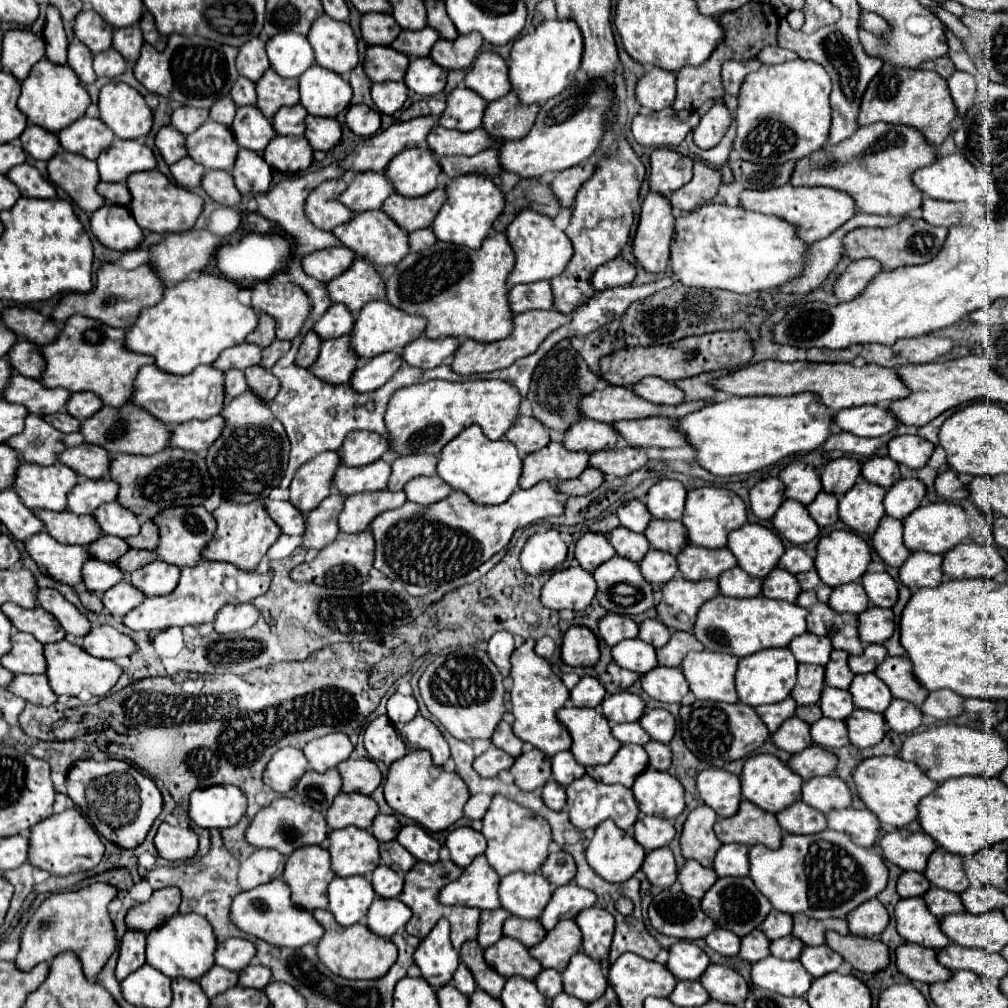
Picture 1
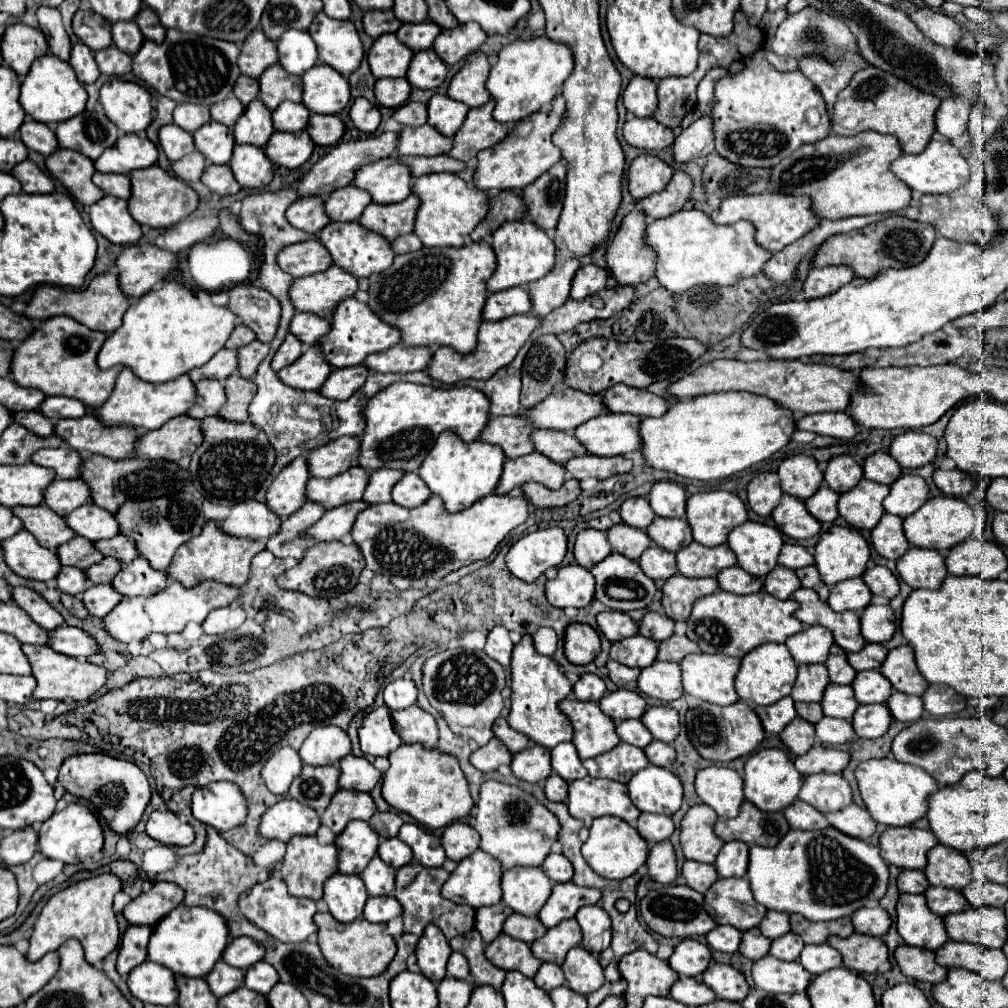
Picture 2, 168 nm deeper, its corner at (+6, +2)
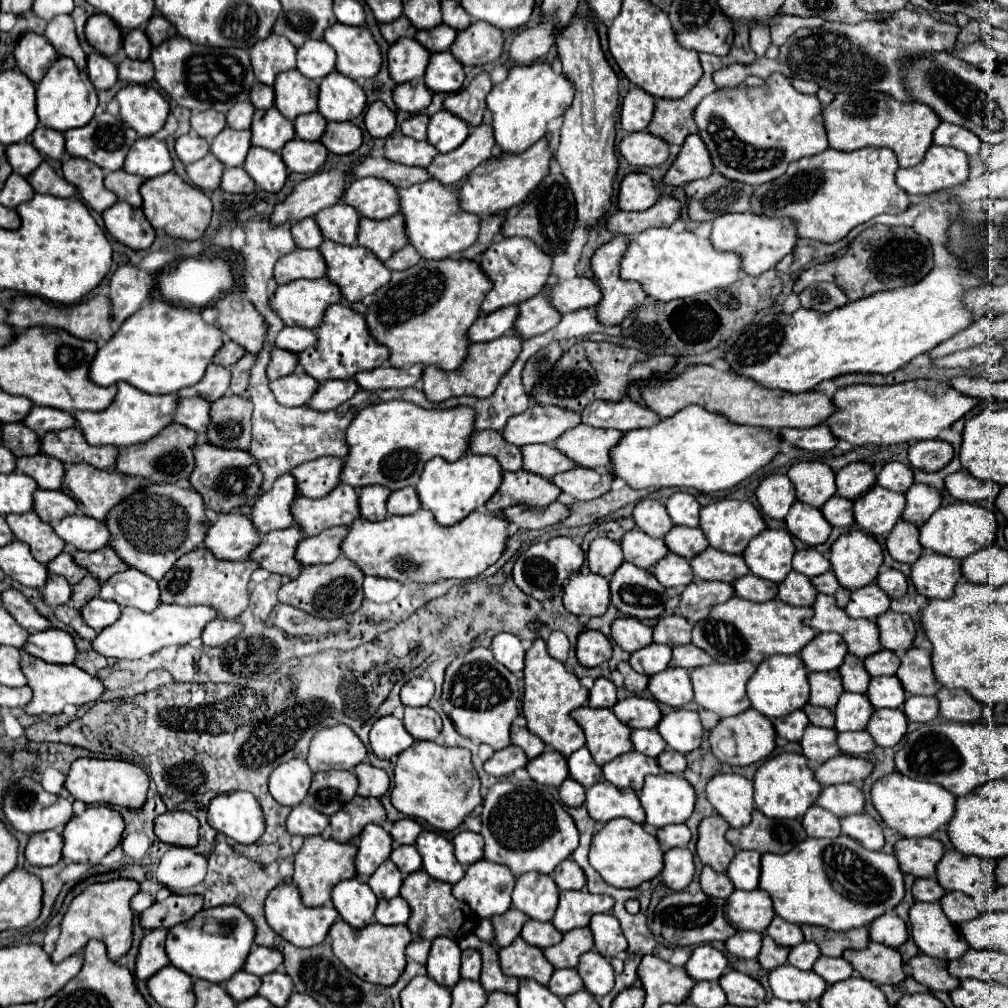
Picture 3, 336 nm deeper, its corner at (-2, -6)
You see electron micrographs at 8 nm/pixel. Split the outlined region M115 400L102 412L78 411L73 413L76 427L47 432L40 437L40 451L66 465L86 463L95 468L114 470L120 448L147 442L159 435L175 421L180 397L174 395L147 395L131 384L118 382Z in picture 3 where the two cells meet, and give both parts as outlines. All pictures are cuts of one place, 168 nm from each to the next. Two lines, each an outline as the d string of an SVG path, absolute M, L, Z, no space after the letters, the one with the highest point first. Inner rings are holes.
M118 382L115 400L102 412L78 411L73 413L76 427L83 431L85 440L95 447L115 445L120 448L131 447L133 444L147 442L159 435L164 428L175 421L175 413L179 407L180 397L174 395L147 395L131 384Z
M78 427L47 432L40 437L40 451L66 465L86 463L95 468L114 470L119 459L119 447L92 446L85 440L83 431Z

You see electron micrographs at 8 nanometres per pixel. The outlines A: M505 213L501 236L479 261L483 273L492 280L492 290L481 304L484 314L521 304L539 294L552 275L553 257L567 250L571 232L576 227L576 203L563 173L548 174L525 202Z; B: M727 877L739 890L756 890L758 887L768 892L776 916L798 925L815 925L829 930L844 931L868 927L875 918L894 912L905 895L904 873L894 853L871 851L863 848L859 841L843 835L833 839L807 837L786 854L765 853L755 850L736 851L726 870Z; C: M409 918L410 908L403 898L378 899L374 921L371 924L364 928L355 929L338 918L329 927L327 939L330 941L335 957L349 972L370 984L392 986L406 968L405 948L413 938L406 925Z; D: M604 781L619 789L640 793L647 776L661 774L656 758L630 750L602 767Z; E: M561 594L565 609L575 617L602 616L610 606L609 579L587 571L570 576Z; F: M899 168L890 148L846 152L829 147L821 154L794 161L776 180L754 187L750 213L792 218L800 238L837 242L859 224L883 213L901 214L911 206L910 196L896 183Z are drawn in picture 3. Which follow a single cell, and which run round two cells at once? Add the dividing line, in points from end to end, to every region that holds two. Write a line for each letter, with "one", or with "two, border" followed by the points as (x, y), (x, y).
A: two, border (501, 236), (529, 237), (552, 257)
B: two, border (762, 854), (759, 860), (759, 886)
C: two, border (374, 921), (385, 925), (405, 924)
D: one
E: one
F: one

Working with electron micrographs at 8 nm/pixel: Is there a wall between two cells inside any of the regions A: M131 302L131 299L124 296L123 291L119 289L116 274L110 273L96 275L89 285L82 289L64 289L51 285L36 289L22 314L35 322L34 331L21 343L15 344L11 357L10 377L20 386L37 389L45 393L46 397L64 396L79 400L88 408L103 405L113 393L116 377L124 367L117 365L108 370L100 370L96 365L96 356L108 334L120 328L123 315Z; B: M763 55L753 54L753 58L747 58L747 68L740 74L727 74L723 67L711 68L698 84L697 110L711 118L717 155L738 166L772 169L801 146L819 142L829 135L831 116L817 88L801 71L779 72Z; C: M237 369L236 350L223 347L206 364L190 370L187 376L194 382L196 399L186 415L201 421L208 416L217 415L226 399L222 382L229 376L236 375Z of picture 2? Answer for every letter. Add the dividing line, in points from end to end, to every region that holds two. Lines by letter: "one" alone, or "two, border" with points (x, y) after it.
A: two, border (35, 322), (54, 315), (68, 315), (92, 329), (108, 333)
B: two, border (727, 74), (723, 75), (714, 84), (712, 104), (707, 111), (708, 114)
C: two, border (221, 382), (218, 379), (206, 378), (194, 383)

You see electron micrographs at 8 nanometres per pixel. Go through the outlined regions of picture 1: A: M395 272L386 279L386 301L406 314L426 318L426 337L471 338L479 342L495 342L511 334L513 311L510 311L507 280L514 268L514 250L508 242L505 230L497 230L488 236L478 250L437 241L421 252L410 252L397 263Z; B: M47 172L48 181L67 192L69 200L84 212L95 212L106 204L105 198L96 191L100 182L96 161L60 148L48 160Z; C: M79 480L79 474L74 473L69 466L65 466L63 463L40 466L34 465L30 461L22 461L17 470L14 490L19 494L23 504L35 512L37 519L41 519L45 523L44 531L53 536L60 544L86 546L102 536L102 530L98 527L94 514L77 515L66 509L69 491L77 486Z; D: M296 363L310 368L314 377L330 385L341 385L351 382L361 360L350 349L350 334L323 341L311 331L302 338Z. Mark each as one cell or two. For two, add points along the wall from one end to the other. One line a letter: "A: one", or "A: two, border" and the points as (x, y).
A: one
B: one
C: two, border (66, 509), (54, 511), (37, 508), (33, 510)
D: two, border (323, 341), (316, 359), (308, 367)

